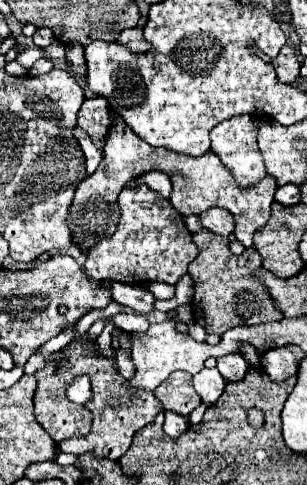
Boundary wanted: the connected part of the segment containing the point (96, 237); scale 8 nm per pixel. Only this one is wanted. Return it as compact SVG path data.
M114 114L114 122L106 134L106 144L104 144L104 158L100 168L92 174L86 176L74 194L70 212L68 212L68 226L74 238L74 244L80 246L82 252L90 252L98 242L104 238L110 238L116 228L118 228L118 194L122 188L140 178L142 174L150 170L160 170L170 176L172 180L172 194L170 202L172 206L182 214L200 214L206 212L214 206L228 210L234 216L234 236L246 246L252 246L252 236L254 232L264 226L270 218L270 204L274 202L274 192L276 192L276 180L274 176L266 174L260 182L252 184L250 188L240 188L230 170L220 162L220 158L208 150L202 156L184 156L178 152L170 152L168 148L150 148L144 140L138 140L130 128L126 128L126 122L122 122L122 116Z

